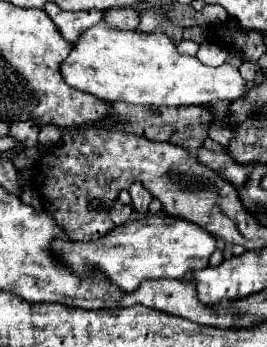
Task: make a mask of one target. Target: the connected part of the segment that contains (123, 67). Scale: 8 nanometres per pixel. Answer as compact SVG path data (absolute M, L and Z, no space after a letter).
M101 19L97 25L87 29L79 35L79 41L75 41L69 57L61 63L61 75L65 83L73 89L85 91L95 95L97 99L105 101L125 101L133 105L203 105L213 99L227 99L235 101L239 99L245 89L247 81L241 77L237 65L225 63L221 67L205 67L197 57L179 55L171 39L163 33L141 33L141 31L121 31L105 25L105 19Z

